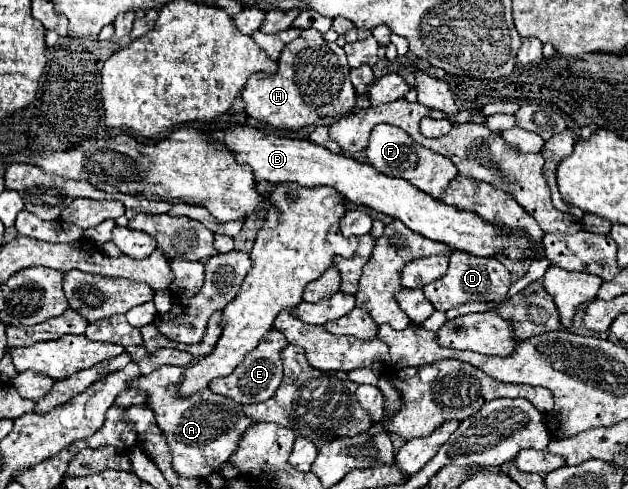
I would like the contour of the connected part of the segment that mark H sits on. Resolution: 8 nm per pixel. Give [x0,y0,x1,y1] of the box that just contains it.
[242,28,356,130]

